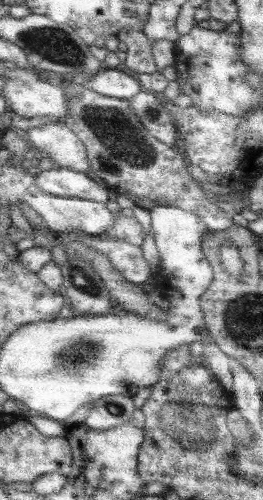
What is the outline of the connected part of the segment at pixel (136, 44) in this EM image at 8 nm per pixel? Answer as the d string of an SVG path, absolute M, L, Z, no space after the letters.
M124 29L118 39L128 45L126 51L126 63L122 69L130 71L132 75L142 75L142 73L156 73L156 63L152 57L152 39L144 31L132 31Z

